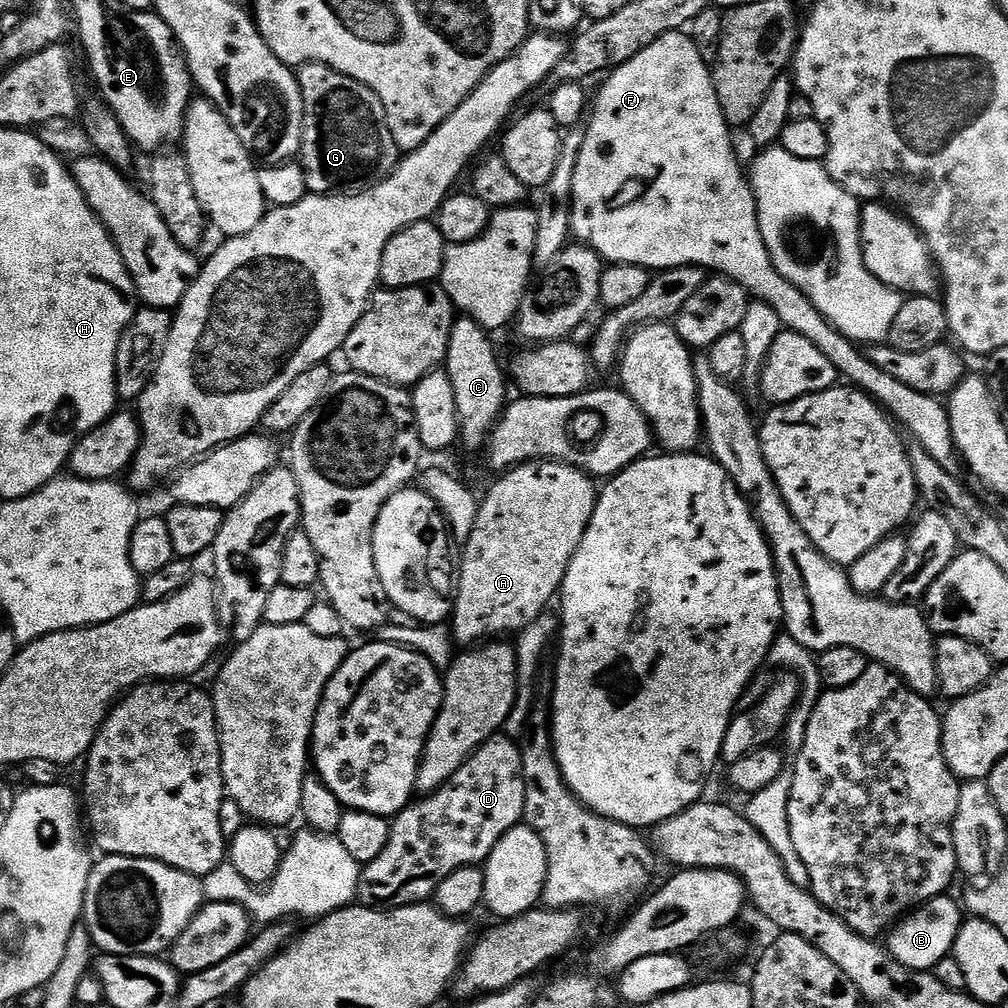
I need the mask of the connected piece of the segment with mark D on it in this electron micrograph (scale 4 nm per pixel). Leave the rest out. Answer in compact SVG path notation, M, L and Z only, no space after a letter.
M497 734L473 752L472 757L437 792L421 795L394 817L386 850L382 850L374 862L361 867L359 903L366 908L387 910L411 908L414 904L431 901L438 886L450 878L454 870L483 865L496 843L523 821L525 798L520 744L507 735Z

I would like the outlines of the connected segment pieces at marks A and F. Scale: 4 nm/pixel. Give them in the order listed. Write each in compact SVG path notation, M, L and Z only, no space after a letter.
M559 462L517 464L496 478L492 489L480 500L474 530L462 548L464 561L458 564L458 595L450 617L450 635L457 645L472 646L489 638L504 638L507 632L519 634L530 622L545 615L544 607L557 599L566 570L596 509L596 484L582 469Z
M681 30L662 34L662 38L658 38L650 46L646 46L646 50L634 54L634 58L630 58L630 62L615 65L607 73L606 79L608 81L601 86L600 93L594 96L594 103L591 105L590 115L586 120L586 142L582 142L582 150L578 154L578 166L574 166L574 186L572 187L573 237L579 243L592 248L600 255L600 259L608 264L633 264L649 270L703 268L709 273L719 274L721 277L734 281L738 286L746 289L752 300L766 302L766 306L770 306L770 310L774 310L774 314L778 314L781 325L787 331L802 334L802 338L814 342L814 346L818 346L818 350L822 350L822 354L826 354L826 358L830 358L830 362L834 362L837 373L843 379L845 376L848 379L845 381L851 387L871 396L909 437L912 435L911 439L915 444L922 446L922 450L926 450L926 454L930 454L930 458L934 458L934 462L938 462L938 466L942 466L942 470L953 474L959 473L961 471L959 468L962 468L962 460L956 451L954 434L950 426L950 414L945 401L925 392L914 390L910 386L906 386L906 382L898 382L898 378L893 378L891 374L885 374L882 370L878 370L878 366L874 366L868 360L867 355L853 341L849 340L847 336L843 336L834 325L825 320L824 315L810 302L810 298L806 298L806 294L802 294L802 290L798 290L798 286L794 286L786 278L782 278L782 274L778 274L778 270L766 250L766 242L762 238L762 230L758 222L758 210L756 209L756 196L752 193L752 185L745 169L744 172L740 169L740 160L736 157L735 146L732 145L733 129L728 127L726 118L722 114L722 106L718 106L718 94L712 85L712 69L702 58L702 54L698 54L698 46L694 46L694 42L688 37L687 31Z

